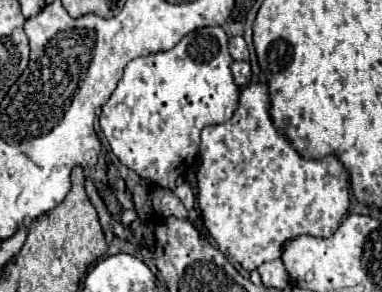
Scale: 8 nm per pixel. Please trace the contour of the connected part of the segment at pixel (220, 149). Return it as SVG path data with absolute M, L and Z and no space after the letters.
M256 83L246 85L240 91L238 109L232 119L220 125L208 125L202 129L200 143L200 169L198 169L198 205L202 211L202 221L208 233L214 237L218 251L226 257L238 261L246 271L260 267L266 261L274 261L282 253L282 245L298 235L330 237L338 229L342 217L350 205L348 191L348 171L336 155L324 159L306 161L292 145L278 135L270 121L270 99L268 85Z

